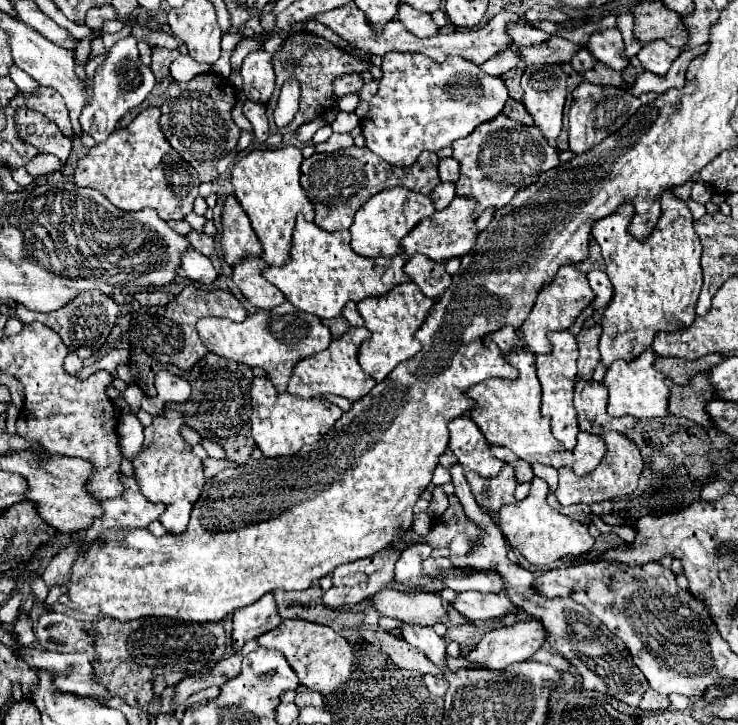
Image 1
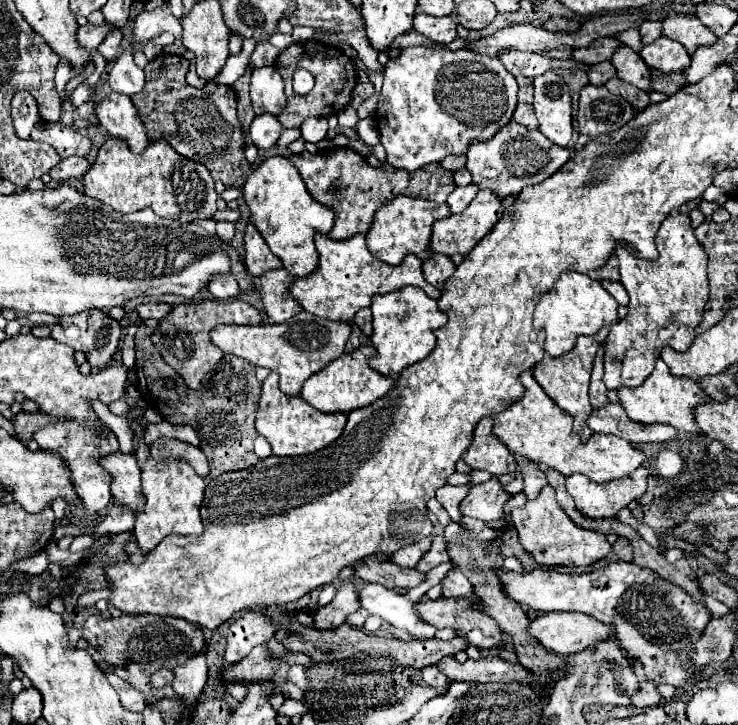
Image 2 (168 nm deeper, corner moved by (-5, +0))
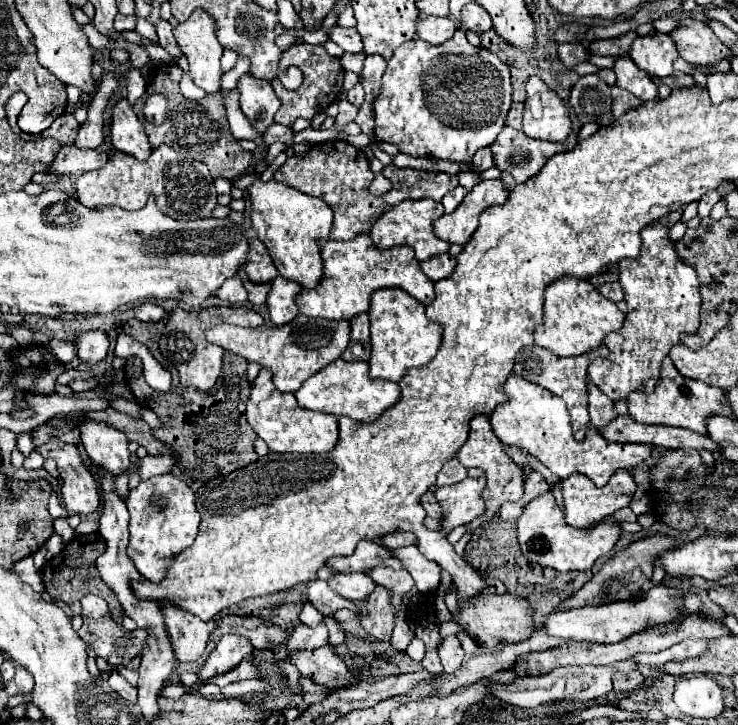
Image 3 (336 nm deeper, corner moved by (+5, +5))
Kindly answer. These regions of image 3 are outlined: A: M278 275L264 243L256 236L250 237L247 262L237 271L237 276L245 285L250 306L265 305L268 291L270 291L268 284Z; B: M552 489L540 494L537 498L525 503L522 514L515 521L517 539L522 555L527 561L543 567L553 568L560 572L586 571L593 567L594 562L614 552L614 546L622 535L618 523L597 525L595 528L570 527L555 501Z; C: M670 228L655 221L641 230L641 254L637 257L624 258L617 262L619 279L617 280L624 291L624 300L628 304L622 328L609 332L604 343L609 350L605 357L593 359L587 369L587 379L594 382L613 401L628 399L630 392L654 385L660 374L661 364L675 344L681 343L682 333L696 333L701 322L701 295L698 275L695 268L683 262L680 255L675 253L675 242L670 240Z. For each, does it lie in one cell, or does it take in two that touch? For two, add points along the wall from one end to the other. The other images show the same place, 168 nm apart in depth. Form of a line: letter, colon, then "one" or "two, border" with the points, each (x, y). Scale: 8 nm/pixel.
A: two, border (243, 267), (251, 281), (257, 283), (265, 282), (267, 284)
B: one
C: one

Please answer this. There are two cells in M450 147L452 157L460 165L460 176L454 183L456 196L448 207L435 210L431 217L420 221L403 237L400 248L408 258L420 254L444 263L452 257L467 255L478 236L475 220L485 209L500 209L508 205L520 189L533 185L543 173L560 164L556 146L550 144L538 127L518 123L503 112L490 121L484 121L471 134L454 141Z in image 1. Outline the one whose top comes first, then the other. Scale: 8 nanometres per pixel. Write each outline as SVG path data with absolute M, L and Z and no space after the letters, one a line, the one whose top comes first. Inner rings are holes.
M503 112L484 121L467 137L454 141L452 157L459 162L460 176L456 183L456 196L472 199L476 208L472 212L478 219L489 207L500 209L508 205L520 189L529 187L549 169L559 166L558 150L550 144L534 124L523 125Z
M455 196L448 207L441 211L435 210L431 217L420 221L407 236L403 237L400 245L402 252L407 254L408 258L420 254L439 263L444 263L452 257L460 258L462 255L467 255L474 247L478 236L476 221L472 217L475 208L476 202L472 199Z

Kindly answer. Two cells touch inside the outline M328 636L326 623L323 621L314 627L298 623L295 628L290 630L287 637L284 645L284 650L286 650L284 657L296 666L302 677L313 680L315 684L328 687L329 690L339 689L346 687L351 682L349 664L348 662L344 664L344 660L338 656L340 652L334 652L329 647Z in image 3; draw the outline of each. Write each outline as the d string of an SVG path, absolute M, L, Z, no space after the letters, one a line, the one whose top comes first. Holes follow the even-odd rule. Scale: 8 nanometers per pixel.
M319 622L316 626L308 626L298 623L295 628L290 630L287 641L284 645L286 651L312 650L329 645L328 629L326 623Z
M325 645L312 650L286 651L284 657L296 666L302 677L331 690L346 687L351 682L349 664L344 664L339 653Z

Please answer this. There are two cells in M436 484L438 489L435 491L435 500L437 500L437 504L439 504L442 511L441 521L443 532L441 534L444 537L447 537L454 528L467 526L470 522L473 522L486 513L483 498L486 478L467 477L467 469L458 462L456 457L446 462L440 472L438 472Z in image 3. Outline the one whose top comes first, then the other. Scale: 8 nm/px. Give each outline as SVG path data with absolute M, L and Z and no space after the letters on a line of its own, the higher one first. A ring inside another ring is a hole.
M454 457L444 464L437 474L436 484L438 487L458 484L467 477L467 469Z
M466 477L458 484L438 487L435 500L441 507L443 532L447 537L456 527L463 527L486 513L483 490L486 478Z

